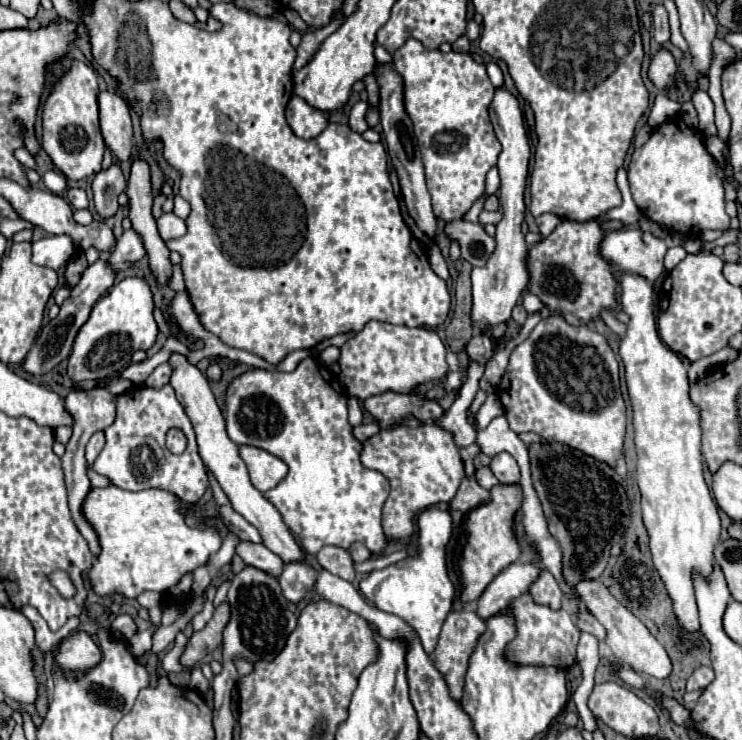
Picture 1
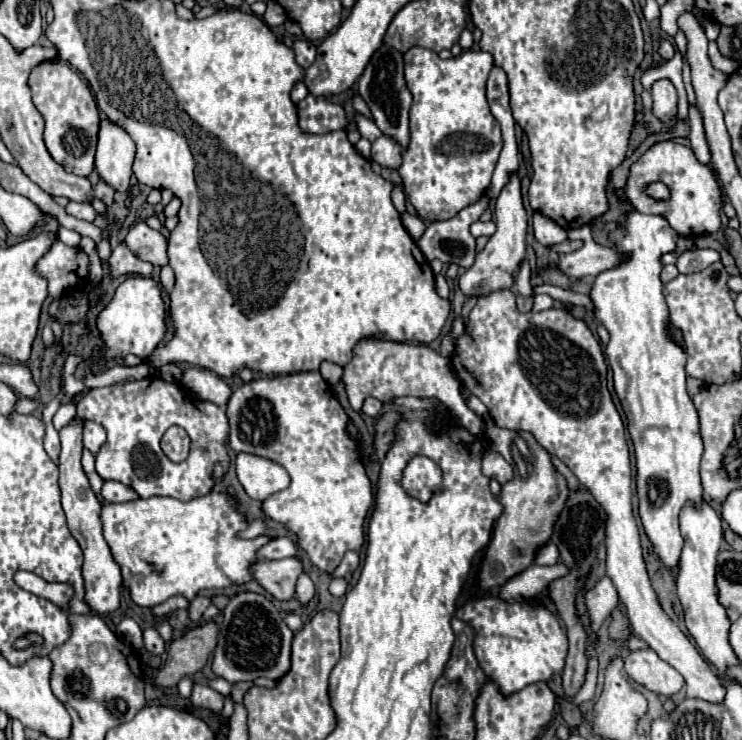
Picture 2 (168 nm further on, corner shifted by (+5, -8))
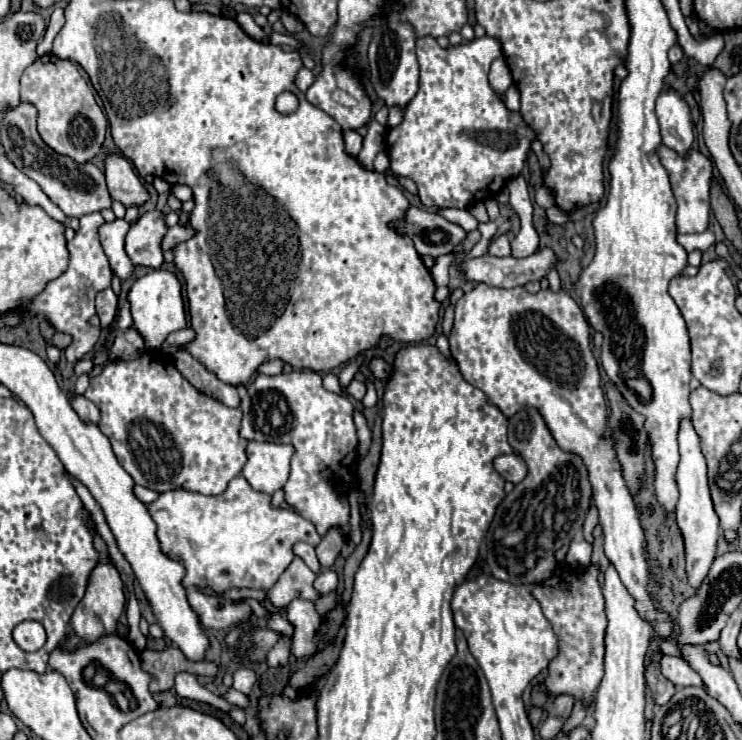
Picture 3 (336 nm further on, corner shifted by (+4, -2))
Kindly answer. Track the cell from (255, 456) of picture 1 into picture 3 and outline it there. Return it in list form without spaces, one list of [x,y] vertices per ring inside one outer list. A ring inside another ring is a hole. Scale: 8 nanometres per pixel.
[[[249,441],[247,445],[249,459],[241,473],[255,491],[271,495],[287,483],[293,453],[295,453],[293,445]]]

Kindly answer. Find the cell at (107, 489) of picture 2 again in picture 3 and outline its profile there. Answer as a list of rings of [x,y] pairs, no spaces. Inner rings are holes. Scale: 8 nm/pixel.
[[[137,485],[137,487],[135,487],[135,495],[137,495],[137,499],[139,499],[139,501],[143,501],[145,505],[153,503],[153,501],[159,497],[159,493],[157,493],[157,491],[151,491],[151,489],[141,487],[141,485]]]

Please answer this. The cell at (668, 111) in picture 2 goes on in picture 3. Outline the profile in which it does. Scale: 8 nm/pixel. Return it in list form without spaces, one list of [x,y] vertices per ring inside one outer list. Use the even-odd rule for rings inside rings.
[[[663,91],[663,95],[657,99],[657,119],[661,125],[663,145],[681,157],[687,157],[695,141],[687,103],[679,99],[675,91]]]

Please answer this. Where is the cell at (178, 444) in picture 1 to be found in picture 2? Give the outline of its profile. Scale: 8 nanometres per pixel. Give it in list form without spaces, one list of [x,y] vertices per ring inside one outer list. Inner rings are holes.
[[[170,427],[162,441],[160,447],[164,451],[164,455],[174,461],[174,463],[182,463],[188,457],[188,447],[190,447],[190,437],[182,427]]]

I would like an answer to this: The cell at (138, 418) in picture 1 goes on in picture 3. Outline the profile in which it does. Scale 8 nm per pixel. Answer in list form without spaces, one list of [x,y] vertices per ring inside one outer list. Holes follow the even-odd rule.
[[[147,351],[147,353],[143,353],[141,357],[131,359],[131,361],[111,361],[109,365],[105,365],[103,371],[101,371],[101,375],[97,375],[97,377],[91,379],[91,383],[89,383],[87,391],[85,391],[85,397],[91,399],[91,401],[99,407],[101,419],[99,419],[97,427],[99,427],[99,429],[103,431],[103,435],[111,441],[113,453],[115,453],[117,461],[121,463],[121,467],[133,477],[133,481],[135,481],[137,485],[143,485],[143,487],[153,489],[153,491],[157,491],[157,493],[165,493],[165,491],[173,491],[173,489],[189,489],[189,491],[197,491],[197,493],[203,493],[203,495],[219,495],[219,493],[223,493],[223,491],[227,489],[229,481],[241,473],[241,469],[243,469],[243,465],[245,465],[245,461],[247,461],[247,453],[245,453],[247,439],[243,439],[243,437],[239,435],[241,417],[243,417],[241,409],[227,407],[227,405],[223,405],[221,401],[217,401],[217,399],[213,399],[213,397],[197,391],[197,389],[175,369],[173,363],[167,363],[165,359],[161,359],[159,355],[155,355],[155,353],[151,353],[151,351]]]

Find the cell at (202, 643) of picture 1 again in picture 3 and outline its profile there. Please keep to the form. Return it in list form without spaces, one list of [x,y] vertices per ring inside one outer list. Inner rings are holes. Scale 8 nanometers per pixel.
[[[167,647],[163,651],[143,651],[141,653],[141,667],[153,675],[151,693],[169,691],[173,687],[173,679],[177,673],[191,673],[191,675],[205,675],[213,677],[217,673],[217,665],[209,661],[191,663],[177,647]]]

